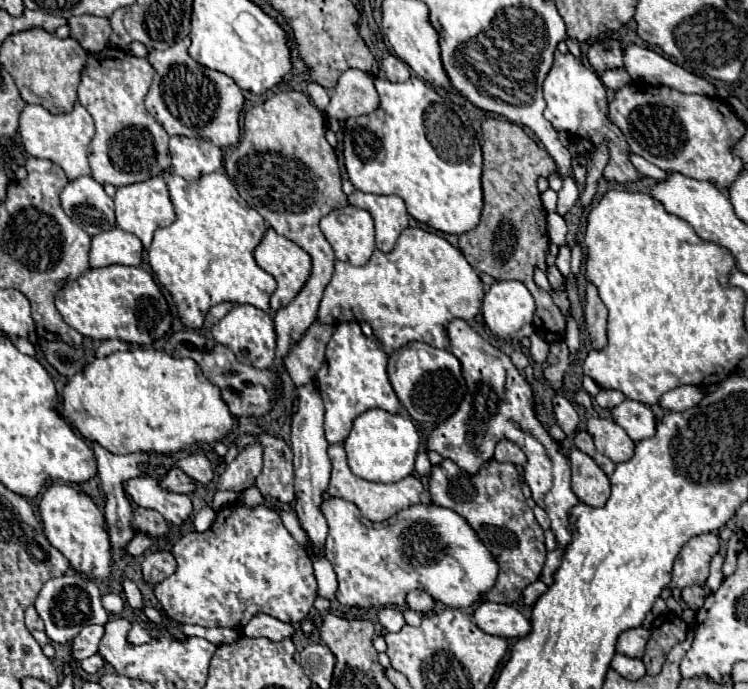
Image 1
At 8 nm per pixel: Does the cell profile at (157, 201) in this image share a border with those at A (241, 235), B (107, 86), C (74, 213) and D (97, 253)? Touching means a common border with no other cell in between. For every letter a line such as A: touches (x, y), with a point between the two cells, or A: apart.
A: touches (173, 209)
B: touches (143, 180)
C: touches (114, 211)
D: touches (133, 235)

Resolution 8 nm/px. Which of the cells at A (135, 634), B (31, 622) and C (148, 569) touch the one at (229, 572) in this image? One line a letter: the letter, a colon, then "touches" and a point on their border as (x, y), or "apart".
A: apart
B: apart
C: touches (173, 572)

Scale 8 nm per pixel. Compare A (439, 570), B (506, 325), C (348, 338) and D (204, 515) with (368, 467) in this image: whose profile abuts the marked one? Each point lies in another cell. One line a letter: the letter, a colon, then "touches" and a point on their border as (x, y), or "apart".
A: apart
B: apart
C: touches (365, 411)
D: apart

